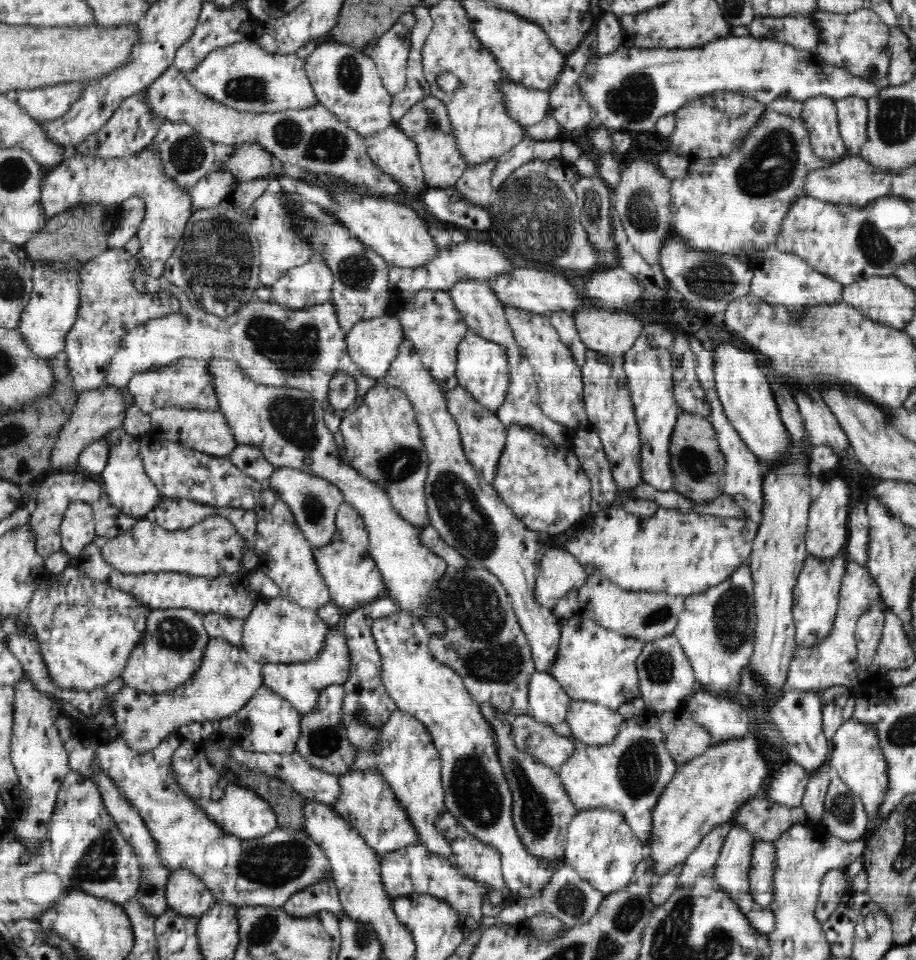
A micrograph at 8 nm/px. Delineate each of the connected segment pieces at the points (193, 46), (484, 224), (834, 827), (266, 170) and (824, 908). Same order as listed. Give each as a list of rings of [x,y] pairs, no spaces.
[[[203,2],[192,36],[176,50],[174,65],[180,72],[196,69],[210,52],[216,48],[224,48],[235,42],[251,40],[255,35],[259,20],[249,14],[246,2],[238,2],[232,8],[218,8],[213,2]]]
[[[457,187],[428,188],[422,193],[427,212],[444,222],[454,222],[464,228],[484,230],[490,226],[492,218],[489,208],[478,207],[466,202]]]
[[[838,775],[829,782],[821,823],[825,831],[846,842],[868,835],[869,818],[864,803]]]
[[[242,142],[241,144],[236,144],[236,149],[237,151],[225,163],[217,167],[218,169],[228,169],[230,175],[234,175],[236,183],[237,181],[249,181],[259,178],[268,179],[281,175],[281,173],[274,171],[274,167],[272,167],[272,160],[277,160],[277,158],[273,158],[272,154],[264,150],[263,146],[253,142]]]
[[[847,866],[842,868],[832,868],[822,879],[820,893],[815,909],[816,919],[824,924],[838,908],[841,898],[851,889],[846,875]]]

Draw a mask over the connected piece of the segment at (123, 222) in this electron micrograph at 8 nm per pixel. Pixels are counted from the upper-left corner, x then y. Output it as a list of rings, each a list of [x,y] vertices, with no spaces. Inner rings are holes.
[[[133,197],[121,204],[120,220],[112,234],[108,235],[109,247],[125,247],[130,238],[137,236],[140,223],[145,215],[144,200]]]

